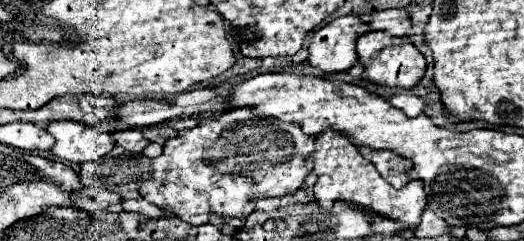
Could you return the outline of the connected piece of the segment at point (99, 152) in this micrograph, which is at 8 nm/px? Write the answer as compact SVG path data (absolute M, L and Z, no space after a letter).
M54 121L46 131L56 139L56 145L50 151L60 159L78 165L98 161L114 147L110 133L76 121Z

